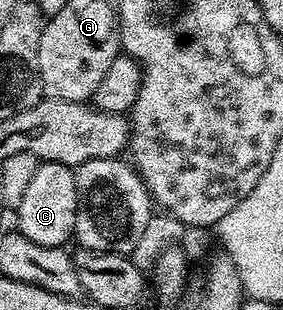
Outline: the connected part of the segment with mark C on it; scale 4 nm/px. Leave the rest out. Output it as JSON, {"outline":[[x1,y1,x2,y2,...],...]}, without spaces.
{"outline":[[51,160,39,163,36,174,32,174,32,182,28,182,28,190,24,190,24,198,20,198,16,209,18,215,17,231,24,234,24,238,32,238,32,242,39,246,61,248,71,243,76,214,78,213,78,178,75,169,69,164,57,164]]}

